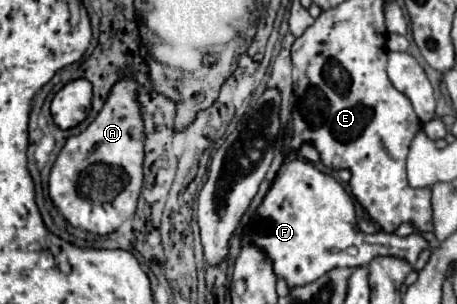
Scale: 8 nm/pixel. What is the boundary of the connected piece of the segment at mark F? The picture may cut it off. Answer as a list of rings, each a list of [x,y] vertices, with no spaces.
[[[291,160],[281,166],[265,198],[243,228],[241,244],[255,244],[263,250],[273,264],[275,276],[283,278],[289,288],[311,284],[337,266],[365,266],[375,256],[397,256],[415,264],[417,256],[429,248],[421,234],[399,238],[387,232],[361,232],[351,195],[333,176],[319,172],[307,160]]]

